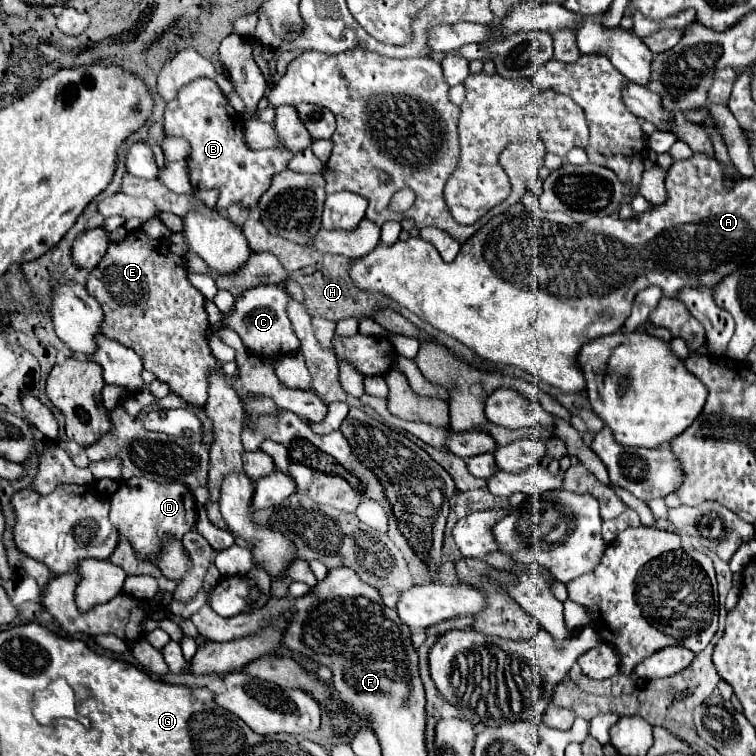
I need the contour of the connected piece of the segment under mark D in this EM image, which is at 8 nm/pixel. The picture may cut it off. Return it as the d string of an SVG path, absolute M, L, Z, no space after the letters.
M133 477L121 481L117 493L111 497L109 521L133 543L141 557L155 561L155 553L159 553L163 539L181 539L195 525L197 507L191 491L181 483L155 483L145 477Z

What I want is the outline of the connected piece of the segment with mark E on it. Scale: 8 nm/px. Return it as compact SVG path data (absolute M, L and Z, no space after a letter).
M135 229L129 233L121 243L111 243L99 265L89 273L87 279L87 293L93 295L99 305L103 307L103 335L131 347L137 355L141 355L145 369L153 371L157 379L171 385L171 391L181 395L185 403L203 407L207 403L207 387L209 377L213 373L221 373L221 363L211 353L207 341L207 311L205 311L205 297L191 287L187 277L187 267L181 255L169 251L167 239L151 239L145 235L143 229Z

